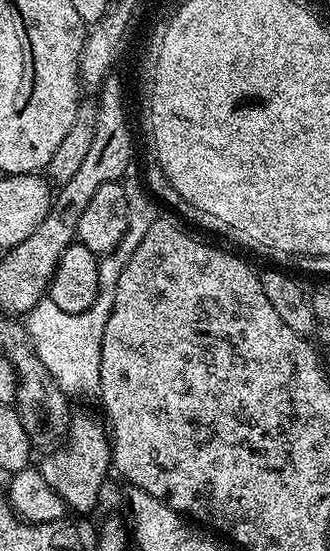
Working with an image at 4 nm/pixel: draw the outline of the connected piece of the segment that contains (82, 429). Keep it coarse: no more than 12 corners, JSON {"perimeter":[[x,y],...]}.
{"perimeter":[[72,415],[37,464],[75,514],[95,508],[112,471],[102,423]]}

